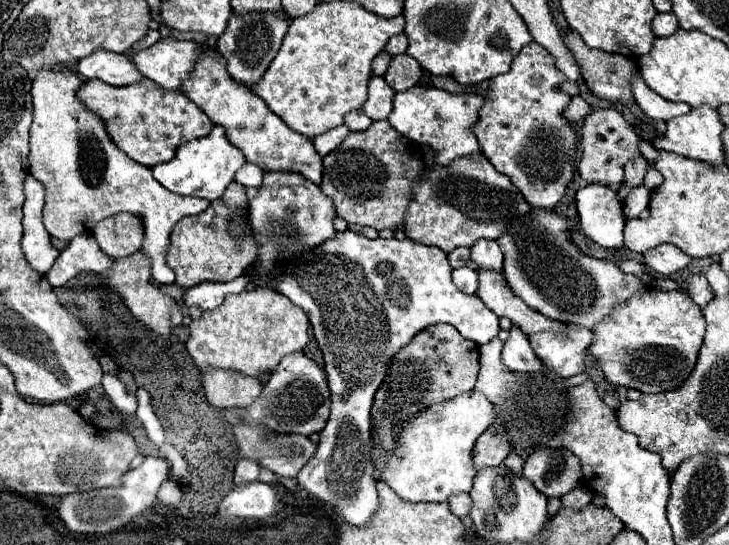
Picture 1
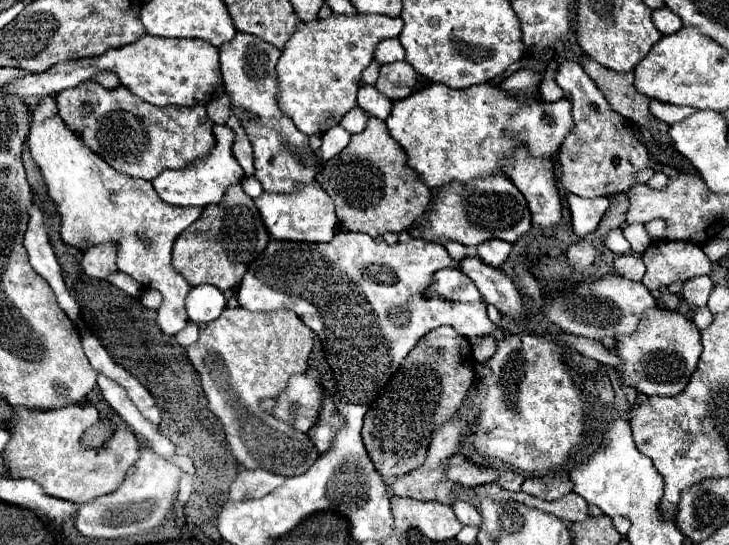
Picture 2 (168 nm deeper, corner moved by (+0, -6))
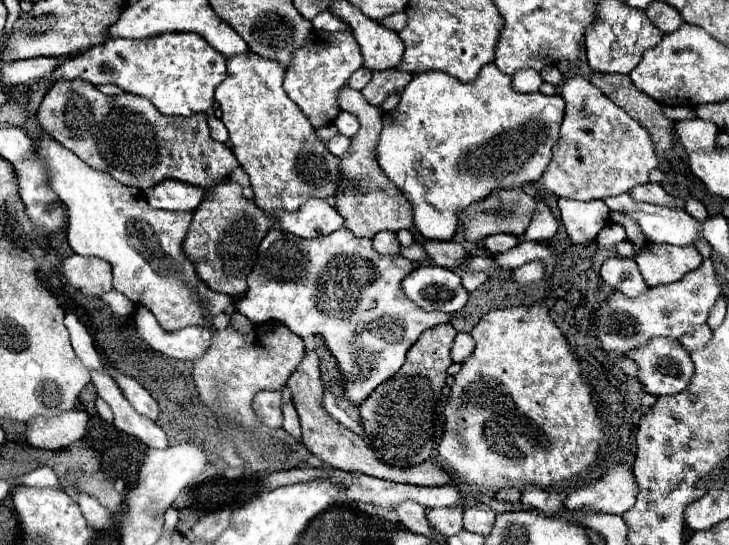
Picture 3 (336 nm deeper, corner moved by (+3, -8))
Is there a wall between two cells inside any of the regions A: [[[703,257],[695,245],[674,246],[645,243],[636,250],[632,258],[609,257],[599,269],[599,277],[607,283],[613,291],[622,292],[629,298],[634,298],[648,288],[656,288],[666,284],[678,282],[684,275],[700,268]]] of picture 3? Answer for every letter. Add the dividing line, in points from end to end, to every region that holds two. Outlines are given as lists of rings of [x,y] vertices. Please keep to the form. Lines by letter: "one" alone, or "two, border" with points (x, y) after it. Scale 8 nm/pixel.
A: two, border (633, 257), (641, 273), (642, 280), (649, 287)

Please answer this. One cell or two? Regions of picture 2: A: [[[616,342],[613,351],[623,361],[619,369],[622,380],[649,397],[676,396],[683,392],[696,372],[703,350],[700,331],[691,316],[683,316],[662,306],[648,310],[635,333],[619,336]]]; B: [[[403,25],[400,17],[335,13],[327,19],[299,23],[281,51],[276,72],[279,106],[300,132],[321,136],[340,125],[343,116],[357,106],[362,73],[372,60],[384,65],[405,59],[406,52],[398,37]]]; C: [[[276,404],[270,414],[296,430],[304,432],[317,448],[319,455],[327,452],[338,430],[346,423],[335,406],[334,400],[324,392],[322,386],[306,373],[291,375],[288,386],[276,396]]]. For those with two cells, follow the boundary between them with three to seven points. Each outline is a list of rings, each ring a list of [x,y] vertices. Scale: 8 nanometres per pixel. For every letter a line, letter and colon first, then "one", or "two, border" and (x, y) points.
A: one
B: two, border (397, 37), (382, 39), (373, 50), (374, 58)
C: two, border (325, 392), (321, 397), (321, 407), (318, 410), (316, 419), (305, 432)

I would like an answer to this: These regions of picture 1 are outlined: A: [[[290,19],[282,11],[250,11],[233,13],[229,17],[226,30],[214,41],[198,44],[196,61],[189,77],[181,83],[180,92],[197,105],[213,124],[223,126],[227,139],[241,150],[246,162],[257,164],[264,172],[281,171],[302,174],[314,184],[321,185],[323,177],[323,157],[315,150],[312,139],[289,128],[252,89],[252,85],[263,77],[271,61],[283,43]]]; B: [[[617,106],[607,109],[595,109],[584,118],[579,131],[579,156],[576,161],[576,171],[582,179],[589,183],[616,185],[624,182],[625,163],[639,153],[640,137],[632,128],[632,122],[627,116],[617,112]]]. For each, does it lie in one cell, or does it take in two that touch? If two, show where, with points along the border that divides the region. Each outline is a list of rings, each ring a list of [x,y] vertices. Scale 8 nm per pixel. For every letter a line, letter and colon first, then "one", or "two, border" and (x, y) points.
A: two, border (214, 40), (216, 49), (224, 58), (225, 68), (228, 73), (250, 86)
B: one

